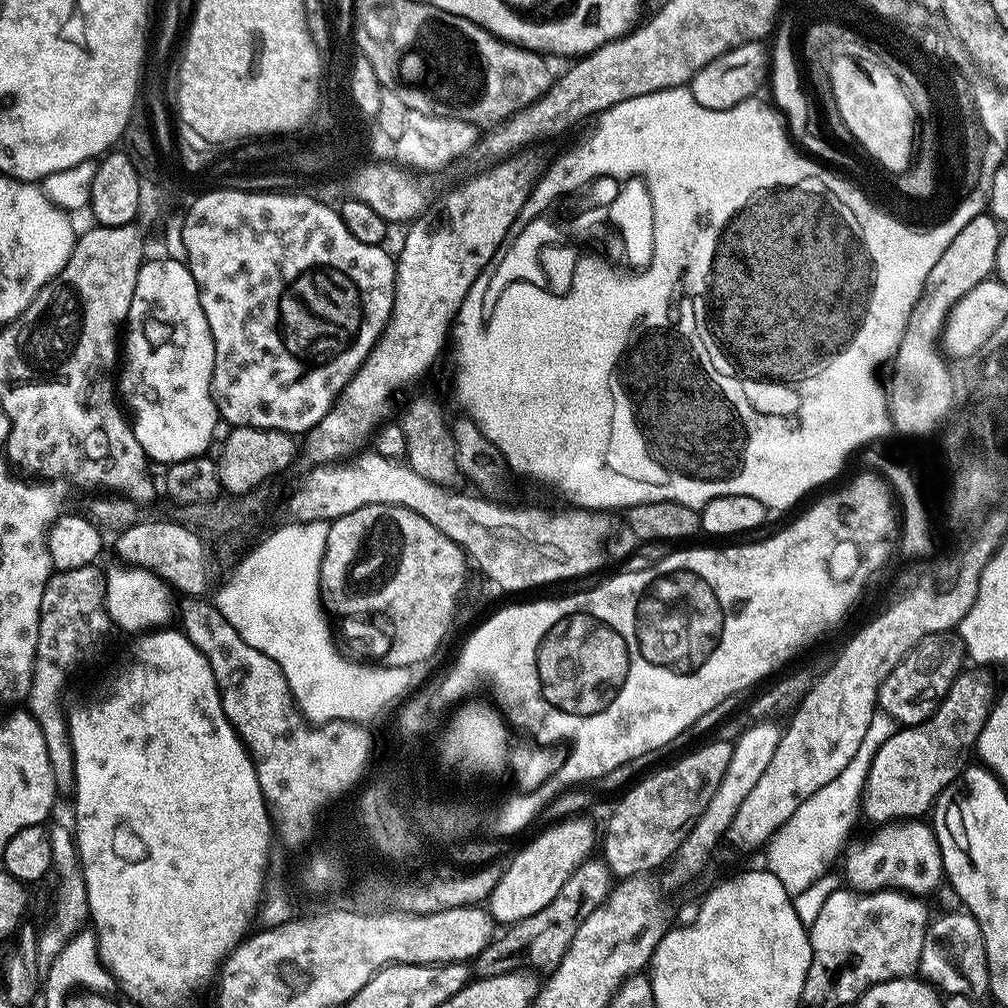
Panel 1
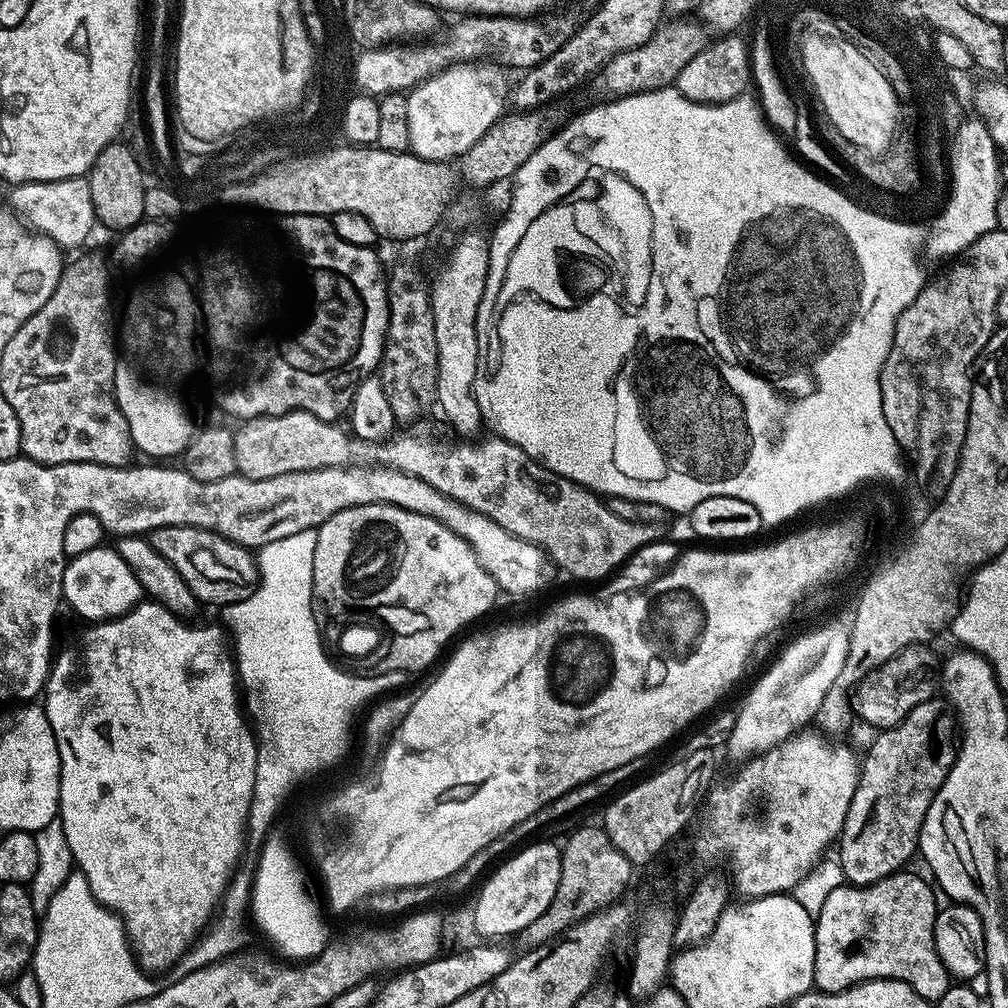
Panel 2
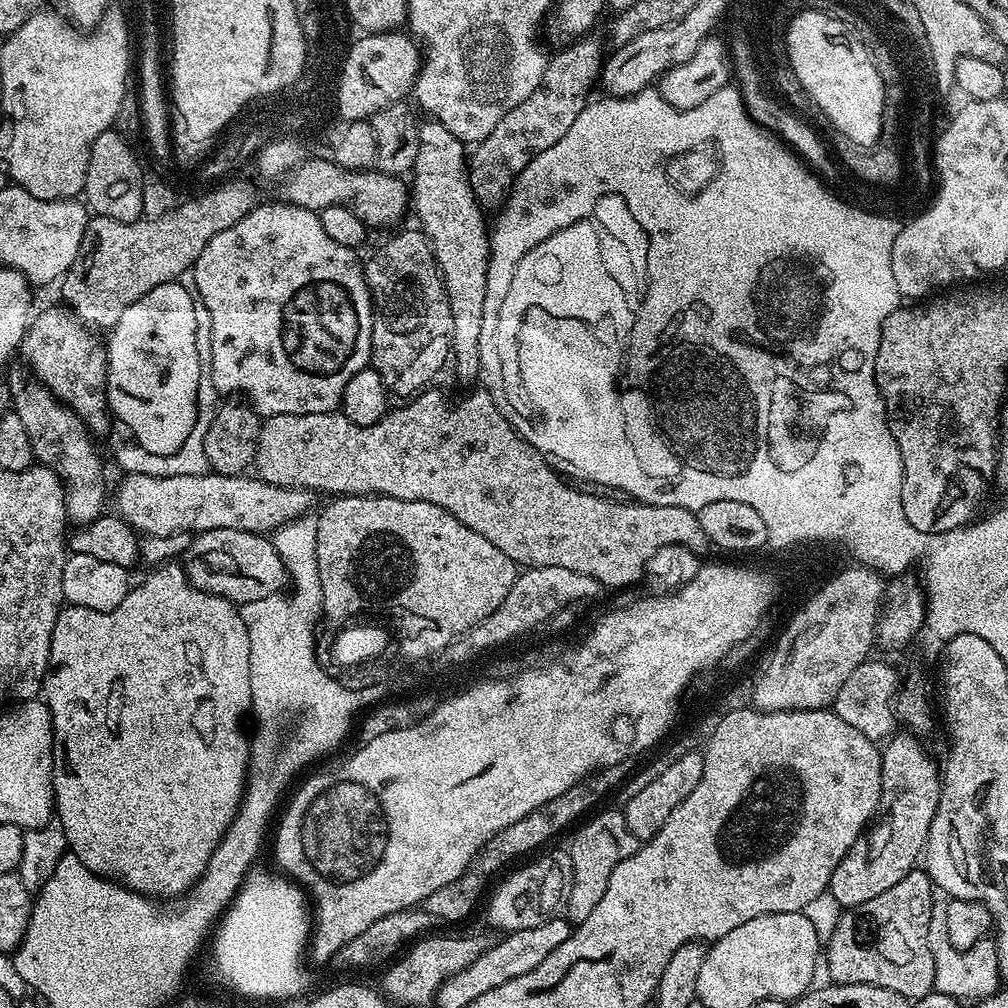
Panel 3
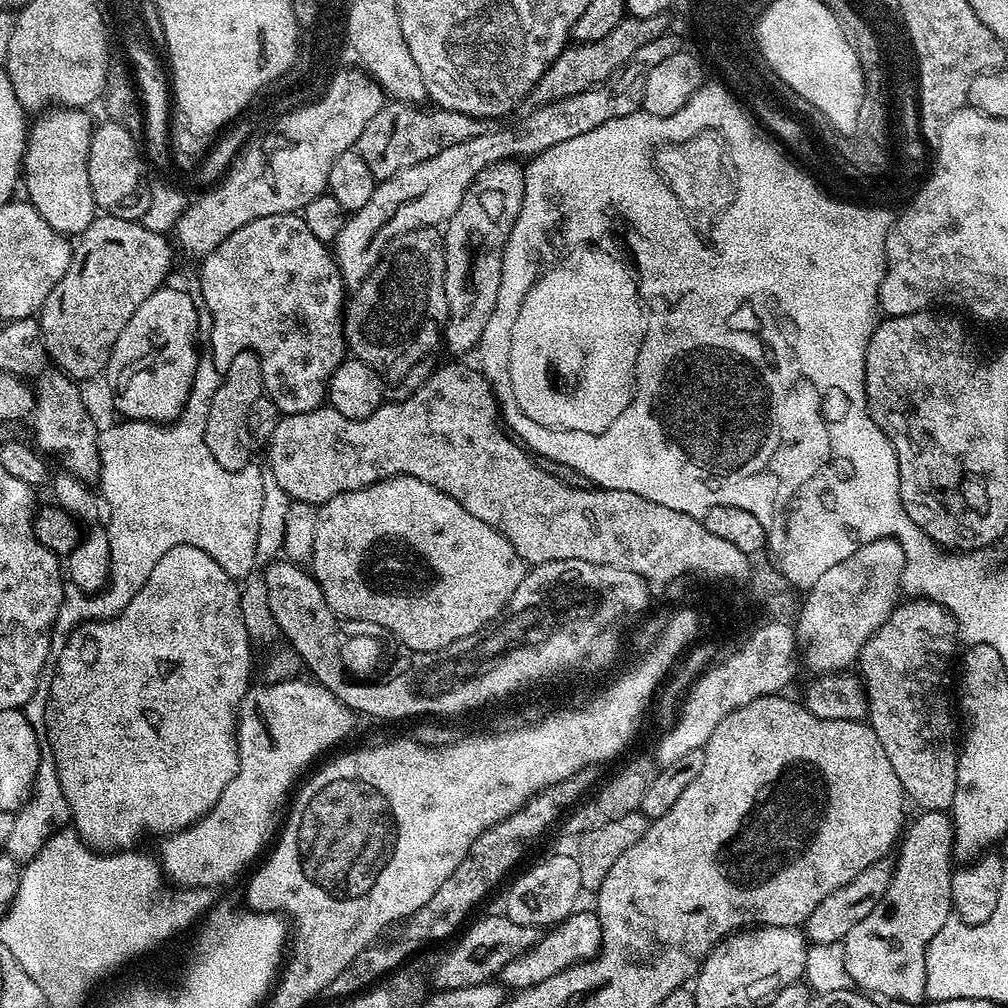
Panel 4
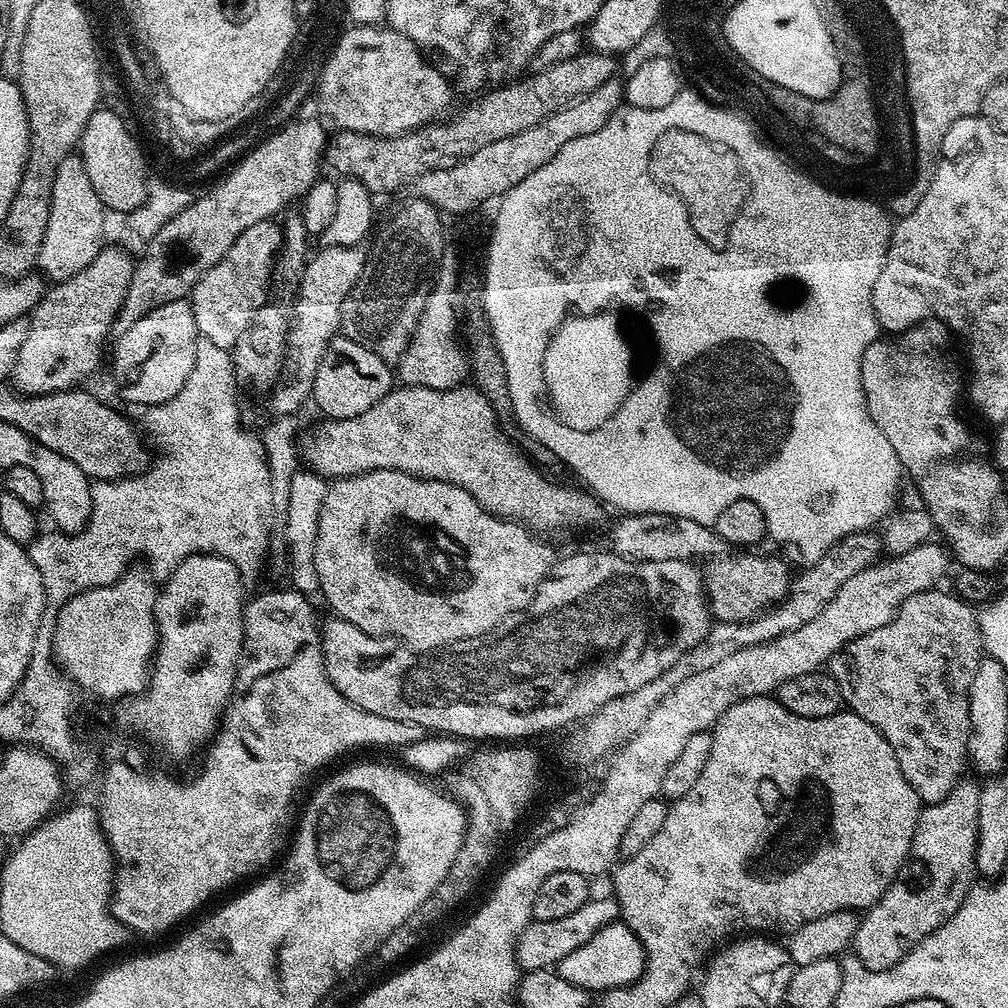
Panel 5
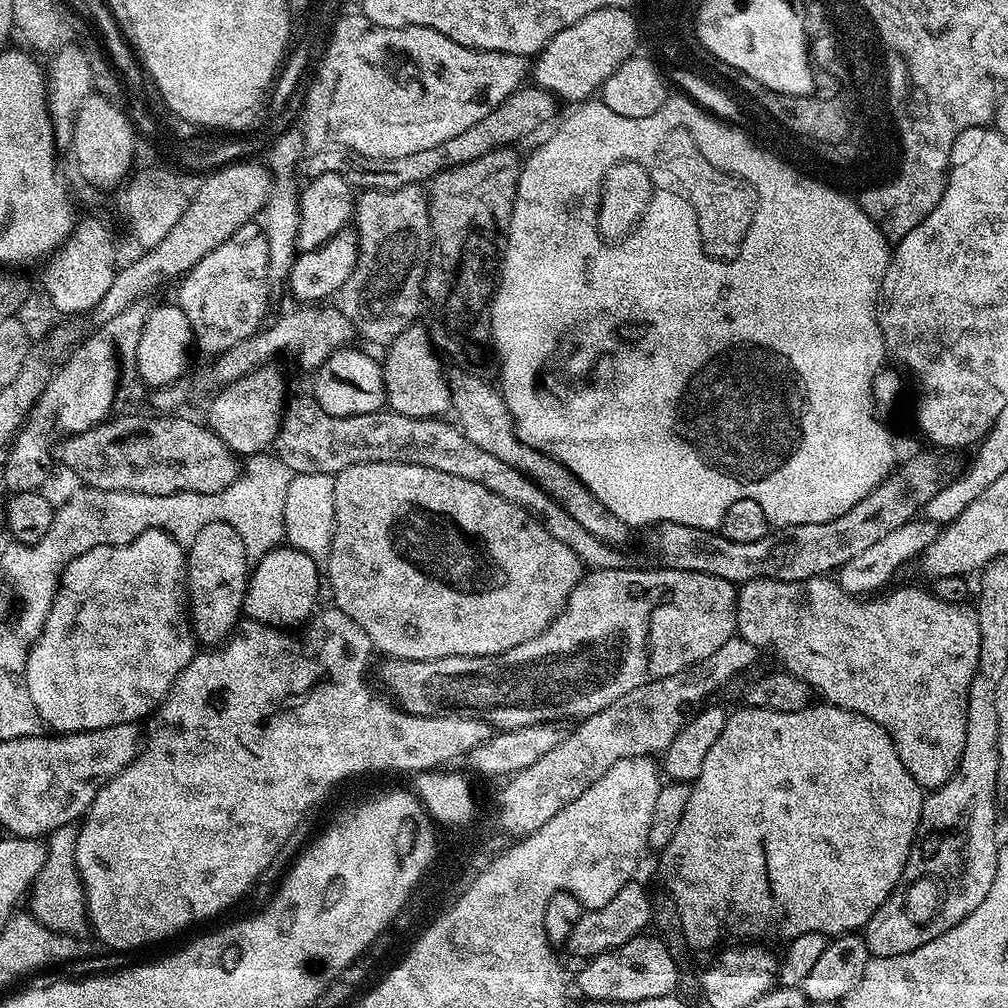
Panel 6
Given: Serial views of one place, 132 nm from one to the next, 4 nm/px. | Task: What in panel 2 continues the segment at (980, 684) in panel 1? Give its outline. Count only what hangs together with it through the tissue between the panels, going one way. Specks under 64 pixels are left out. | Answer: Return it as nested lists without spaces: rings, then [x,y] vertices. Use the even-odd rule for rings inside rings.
[[[933,698],[924,704],[919,704],[901,724],[883,729],[877,735],[880,737],[869,746],[868,753],[862,756],[860,781],[856,784],[844,829],[840,831],[838,837],[840,868],[844,871],[844,876],[848,879],[845,881],[849,885],[863,886],[885,880],[888,876],[901,871],[907,865],[904,863],[912,855],[914,857],[917,855],[920,831],[930,810],[930,802],[938,794],[942,782],[946,782],[946,774],[952,769],[958,753],[957,741],[948,740],[952,736],[950,729],[942,729],[940,737],[936,737],[940,723],[948,716],[947,710],[944,709],[945,701],[941,700]]]

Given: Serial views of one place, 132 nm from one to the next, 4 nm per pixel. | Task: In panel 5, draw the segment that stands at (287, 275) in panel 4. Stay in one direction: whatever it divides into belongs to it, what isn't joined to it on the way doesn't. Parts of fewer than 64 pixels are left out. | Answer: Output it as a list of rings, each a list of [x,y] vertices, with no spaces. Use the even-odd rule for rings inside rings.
[[[275,219],[254,222],[254,226],[250,226],[250,230],[242,230],[242,234],[238,234],[234,246],[230,246],[230,250],[226,250],[223,258],[214,266],[210,266],[210,270],[206,270],[206,274],[200,276],[196,285],[192,287],[190,301],[197,330],[205,341],[215,342],[217,346],[229,350],[236,347],[238,338],[242,338],[242,330],[246,330],[246,326],[250,326],[256,311],[263,304],[269,303],[268,283],[272,280],[272,272],[274,276],[274,261],[279,257],[280,249],[283,247],[284,230]]]

